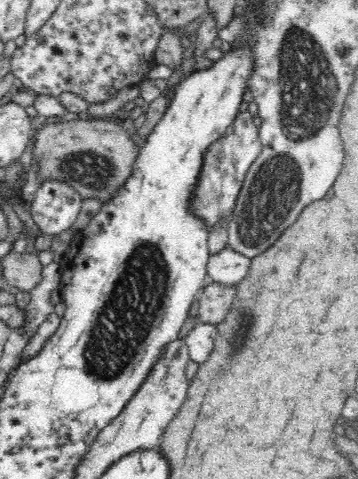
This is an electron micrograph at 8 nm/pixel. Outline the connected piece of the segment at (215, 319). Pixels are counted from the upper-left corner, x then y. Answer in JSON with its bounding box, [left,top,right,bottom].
[197,282,237,326]

